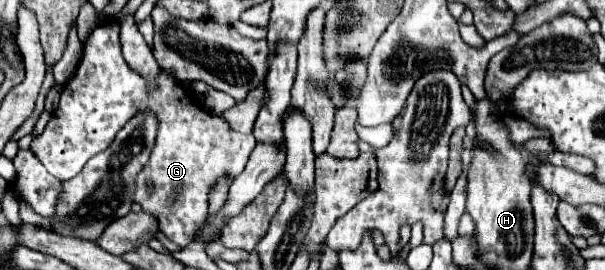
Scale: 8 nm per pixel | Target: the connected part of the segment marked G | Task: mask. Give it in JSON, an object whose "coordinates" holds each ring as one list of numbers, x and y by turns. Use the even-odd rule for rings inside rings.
{"coordinates":[[108,23,108,25,100,25,88,39,88,43,84,45,84,57,74,73,74,77,66,83,62,97,60,97,60,105,54,111,54,115,50,117,44,133,40,137,36,137,32,141,32,153,36,153,36,157,42,161,42,165,46,167,46,171,50,175,54,175,60,181,72,179,74,175,78,175,84,167,84,163,94,157,96,153,104,151,116,137,116,133,140,111,152,111,152,115,158,119,158,135,156,135,156,145,152,149,150,161,144,165,144,171,138,173,136,177,136,191,132,197,132,203,140,203,142,211,152,215,158,223,158,229,172,239,174,243,178,243,180,247,186,247,188,243,192,243,196,239,196,235,202,231,204,223,206,223,206,215,208,215,208,187,212,187,212,183,216,183,216,179,220,179,220,175,230,173,232,177,236,177,236,173,242,173,252,149,256,147,257,141,251,133,245,135,238,133,234,129,230,129,230,125,220,119,218,115,210,113,204,105,200,105,196,99,196,95,184,87,180,81,176,81,170,73,160,71,160,75,156,77,156,85,150,87,146,83,146,79,142,79,136,71,132,71,128,67,128,63,122,57,120,51,120,31,116,23],[146,181,154,181,154,195,148,195,148,187]]}

